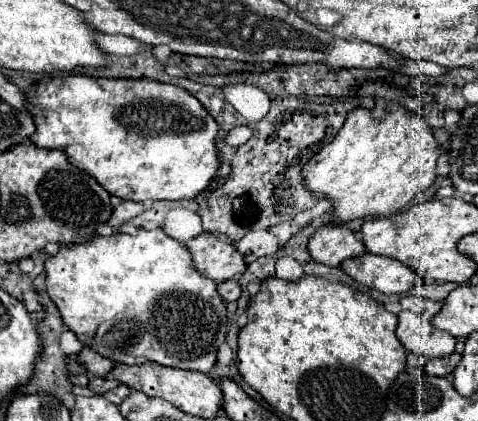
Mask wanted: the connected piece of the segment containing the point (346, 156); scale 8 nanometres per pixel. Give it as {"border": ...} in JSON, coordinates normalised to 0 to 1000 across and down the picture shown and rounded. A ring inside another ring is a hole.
{"border":[[[801,233],[785,238],[785,257],[743,257],[726,271],[726,285],[709,318],[697,328],[692,342],[676,347],[667,366],[659,366],[634,399],[634,428],[651,456],[663,466],[688,466],[701,475],[697,508],[705,527],[726,527],[738,518],[764,518],[764,513],[814,513],[835,504],[843,489],[851,489],[877,456],[897,447],[914,413],[914,375],[923,366],[923,352],[889,290],[885,276],[847,261],[843,252],[826,242],[810,242]]]}

